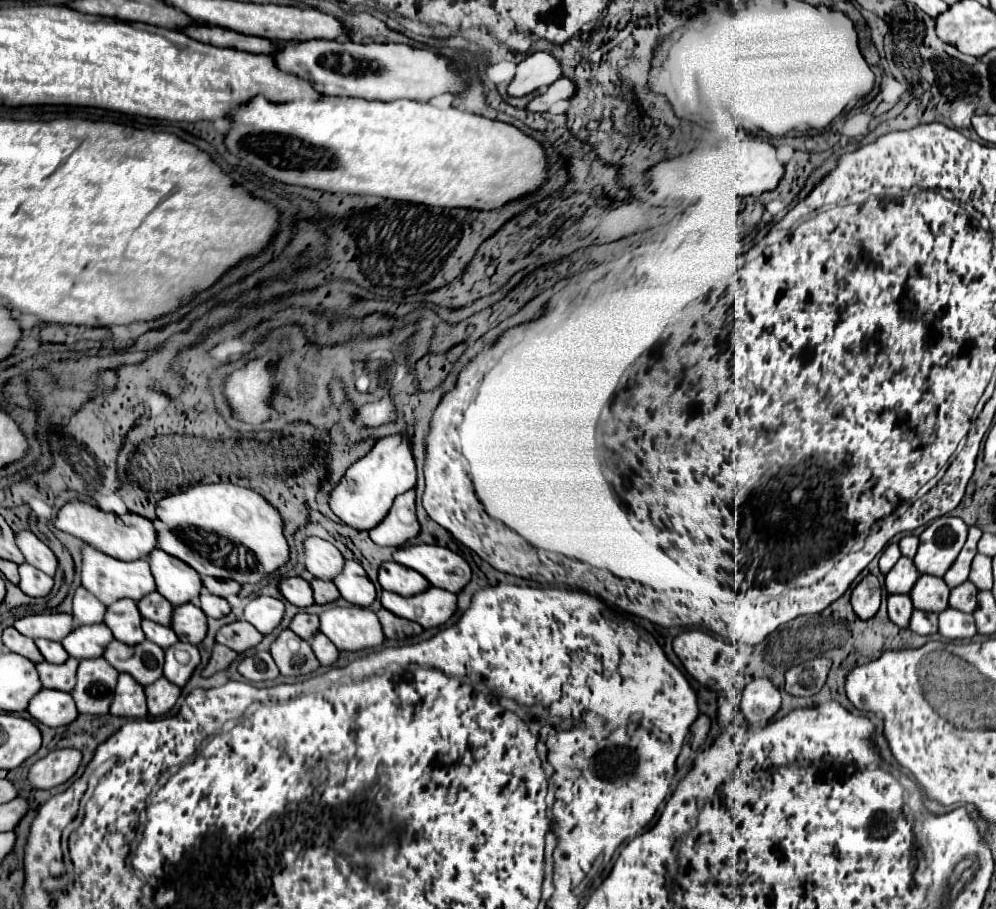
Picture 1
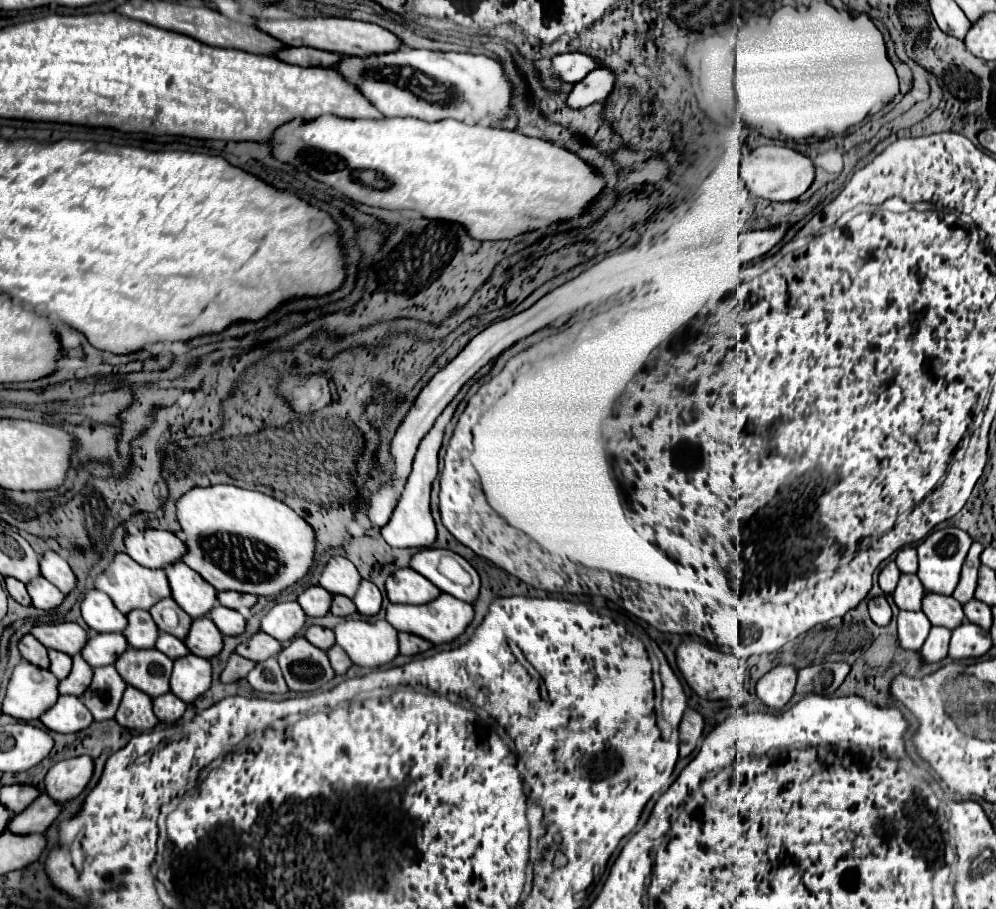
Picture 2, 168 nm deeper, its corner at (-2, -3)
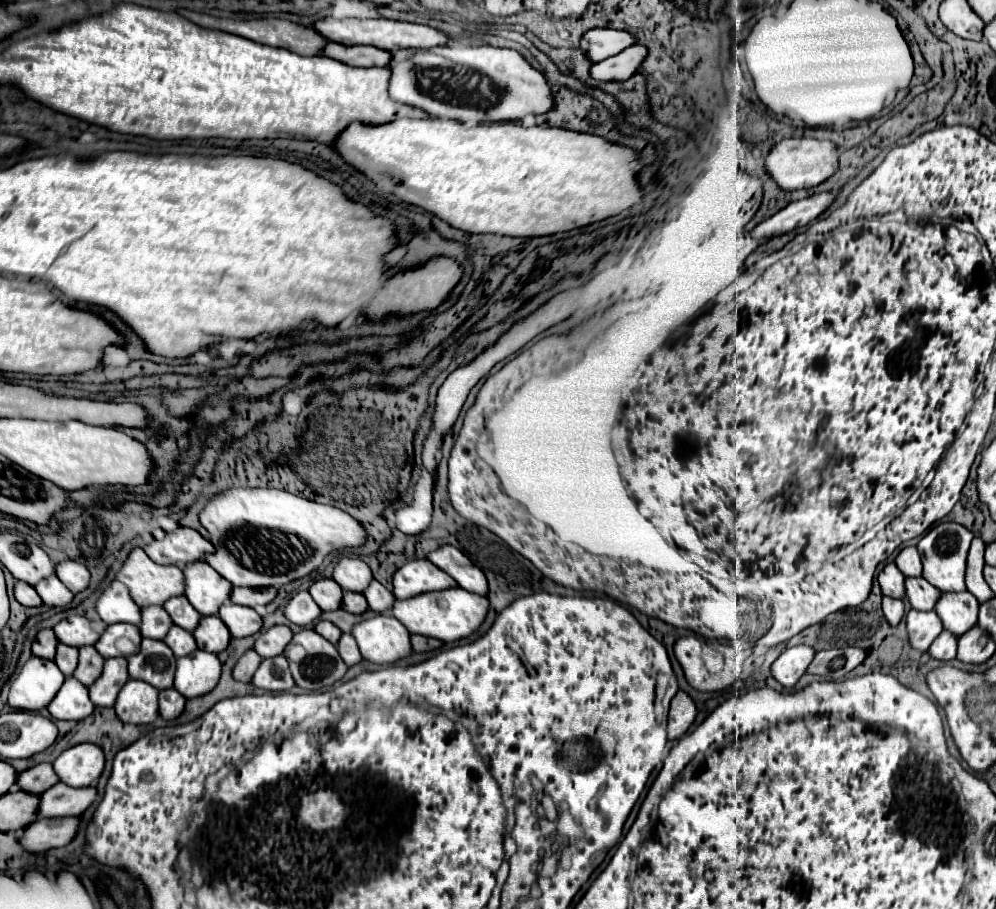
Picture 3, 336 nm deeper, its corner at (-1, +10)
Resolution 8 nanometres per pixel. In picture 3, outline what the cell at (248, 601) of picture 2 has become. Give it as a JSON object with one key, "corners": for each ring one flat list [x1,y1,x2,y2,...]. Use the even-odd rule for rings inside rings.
{"corners":[[232,587,232,595,230,601,238,603,238,605,246,605,246,607,256,607,256,605,266,605,274,599,276,589,274,587,262,587,262,589,254,589,254,587]]}

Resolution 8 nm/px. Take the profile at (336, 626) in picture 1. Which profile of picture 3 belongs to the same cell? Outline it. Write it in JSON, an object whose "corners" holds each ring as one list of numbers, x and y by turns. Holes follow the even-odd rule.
{"corners":[[376,613,352,627,352,637,356,639,364,659,386,665,410,655,408,629,394,617]]}

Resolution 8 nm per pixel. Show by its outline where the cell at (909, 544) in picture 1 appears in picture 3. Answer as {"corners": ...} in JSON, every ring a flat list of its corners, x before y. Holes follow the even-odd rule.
{"corners":[[904,547,896,557,896,565,906,577,918,577,922,573,920,553,916,547]]}

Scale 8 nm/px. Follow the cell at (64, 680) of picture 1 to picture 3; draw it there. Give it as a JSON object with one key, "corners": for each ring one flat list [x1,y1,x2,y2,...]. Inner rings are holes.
{"corners":[[80,647,80,657,78,657,78,667,74,671,74,679,78,679,82,685,92,685,100,673,102,673,102,665,104,665,104,657,98,655,98,651,94,651,94,647]]}

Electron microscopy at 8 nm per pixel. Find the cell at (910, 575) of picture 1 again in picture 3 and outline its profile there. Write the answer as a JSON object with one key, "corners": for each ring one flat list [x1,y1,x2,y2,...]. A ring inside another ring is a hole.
{"corners":[[906,577,906,599,910,601,910,605,918,611,932,611,934,603,940,595,940,591,936,591,924,577]]}

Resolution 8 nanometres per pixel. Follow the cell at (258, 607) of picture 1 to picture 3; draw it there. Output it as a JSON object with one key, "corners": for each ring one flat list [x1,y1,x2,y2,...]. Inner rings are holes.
{"corners":[[302,591,298,595,294,595,286,607,284,607,284,617,290,621,290,623,296,623,296,625,312,625,318,615,322,613,322,609,314,603,314,599,310,597,308,591]]}

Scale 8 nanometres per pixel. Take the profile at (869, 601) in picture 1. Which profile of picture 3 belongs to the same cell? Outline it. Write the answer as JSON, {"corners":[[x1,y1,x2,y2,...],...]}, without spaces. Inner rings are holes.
{"corners":[[882,597,882,611,884,617,888,619,890,625,898,625,900,619,904,617,904,603,900,599,892,599,892,597]]}

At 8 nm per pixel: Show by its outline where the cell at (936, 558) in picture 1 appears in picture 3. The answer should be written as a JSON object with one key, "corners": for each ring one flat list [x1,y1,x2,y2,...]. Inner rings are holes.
{"corners":[[942,521,938,525,934,525,920,541,918,541,918,551,922,557,922,565,924,565,924,579,934,585,940,591,964,591,964,569,966,569,966,555,968,555,968,547,972,541,972,531,966,529,960,523,954,521]]}

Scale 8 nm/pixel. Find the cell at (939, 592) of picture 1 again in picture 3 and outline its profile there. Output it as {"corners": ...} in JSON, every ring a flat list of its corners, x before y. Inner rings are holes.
{"corners":[[968,591,960,593,940,593,934,611,944,623,944,629,948,629,954,635,966,633,970,627,976,625,978,619,978,599,970,595]]}

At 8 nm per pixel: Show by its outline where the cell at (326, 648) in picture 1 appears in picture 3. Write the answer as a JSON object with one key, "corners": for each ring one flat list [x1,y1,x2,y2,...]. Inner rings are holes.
{"corners":[[344,633,344,635,340,637,340,641,336,643,336,649,338,649,342,661,344,661,348,667,350,667,350,665,356,665,356,663,362,659,362,655,360,655,360,651,358,651,358,645,356,645,354,637,348,635,348,633]]}

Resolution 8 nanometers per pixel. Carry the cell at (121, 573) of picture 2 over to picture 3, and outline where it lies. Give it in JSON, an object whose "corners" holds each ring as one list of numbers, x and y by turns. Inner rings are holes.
{"corners":[[134,547,116,573,138,607,162,605,174,595,184,595,184,575,176,565,154,563,140,547]]}

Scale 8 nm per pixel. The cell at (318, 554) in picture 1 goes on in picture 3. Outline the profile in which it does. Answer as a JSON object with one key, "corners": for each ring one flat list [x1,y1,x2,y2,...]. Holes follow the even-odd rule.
{"corners":[[342,557,332,573,332,579,344,589,344,591,356,591,362,593,366,583,372,579,370,567,358,559,358,557]]}

